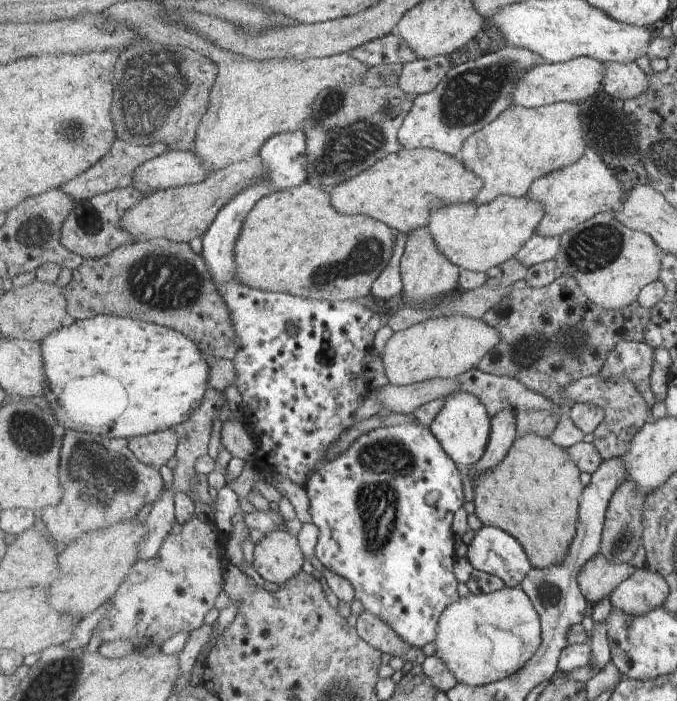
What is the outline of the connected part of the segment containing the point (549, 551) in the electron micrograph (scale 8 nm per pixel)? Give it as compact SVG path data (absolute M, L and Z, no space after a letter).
M529 433L522 437L517 437L507 456L497 466L486 470L476 478L476 482L473 485L474 500L472 500L475 506L474 514L481 520L483 525L502 528L504 531L512 534L516 539L519 539L526 553L530 556L529 560L532 562L534 568L544 569L550 567L555 563L560 563L568 555L571 543L578 533L579 507L585 490L583 482L581 482L581 472L582 470L578 467L578 464L571 458L569 449L559 446L551 436Z

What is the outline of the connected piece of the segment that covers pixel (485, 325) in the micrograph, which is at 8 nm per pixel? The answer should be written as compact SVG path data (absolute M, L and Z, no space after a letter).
M455 313L428 318L387 339L383 366L389 382L394 385L412 385L429 379L453 378L478 367L480 362L502 341L497 327L485 319Z

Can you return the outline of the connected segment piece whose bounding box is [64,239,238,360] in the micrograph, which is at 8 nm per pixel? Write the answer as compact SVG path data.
M153 239L150 241L136 241L132 245L125 245L114 250L106 257L98 259L84 259L84 263L72 271L72 279L65 286L64 293L68 300L68 314L71 321L90 319L97 315L113 315L116 317L126 317L131 310L141 310L141 316L147 316L145 322L163 324L169 326L167 316L177 316L177 318L187 318L191 322L191 328L197 328L197 318L203 318L203 338L199 328L193 334L192 341L198 344L202 352L209 359L227 358L233 360L238 352L238 340L235 327L230 315L230 310L225 299L221 296L218 288L212 279L210 268L205 257L200 253L191 250L188 243L176 243L173 241L161 241Z

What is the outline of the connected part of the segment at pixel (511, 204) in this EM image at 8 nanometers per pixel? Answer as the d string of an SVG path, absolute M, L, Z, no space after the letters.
M529 194L522 196L521 198L513 196L513 195L501 195L495 198L491 204L485 204L485 206L481 206L479 203L475 204L475 202L459 202L459 204L451 204L451 206L445 205L445 208L440 208L434 210L431 213L430 221L429 221L429 228L431 234L434 236L438 247L442 250L442 253L452 262L455 263L457 266L460 266L461 269L467 269L470 271L475 272L486 272L488 273L491 269L495 267L501 266L504 262L508 260L515 259L517 253L537 234L539 223L543 220L543 217L546 216L546 206L537 199L532 199Z

